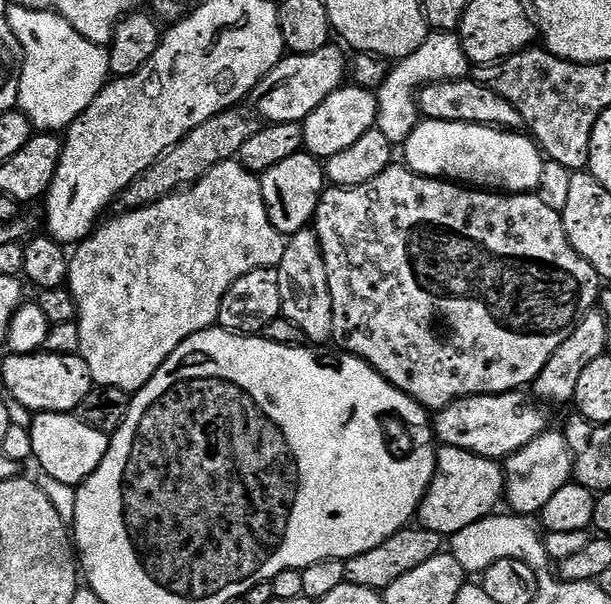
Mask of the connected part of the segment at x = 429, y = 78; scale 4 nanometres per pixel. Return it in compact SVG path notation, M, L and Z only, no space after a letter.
M431 33L414 54L399 61L389 71L382 87L377 89L377 129L393 144L404 143L420 121L417 92L428 84L463 79L469 73L468 68L470 61L455 33Z

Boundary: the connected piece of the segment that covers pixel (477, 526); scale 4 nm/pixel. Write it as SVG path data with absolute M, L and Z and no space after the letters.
M523 514L500 515L487 516L485 520L474 522L474 526L466 526L466 530L458 530L458 534L450 537L450 555L460 563L465 573L487 573L494 562L503 560L521 560L523 564L539 565L539 560L544 556L544 540L540 537L542 528L537 517Z

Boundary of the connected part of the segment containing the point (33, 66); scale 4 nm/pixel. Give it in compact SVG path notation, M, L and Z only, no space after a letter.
M12 6L8 9L10 30L20 37L22 67L20 69L19 111L40 134L60 134L88 109L88 100L56 100L51 88L84 88L88 83L109 83L112 57L107 47L88 40L68 20L56 12L40 12L36 8Z

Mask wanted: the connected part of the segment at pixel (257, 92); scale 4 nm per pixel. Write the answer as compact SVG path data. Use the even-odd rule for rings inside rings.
M329 46L322 50L314 50L314 54L298 56L285 55L274 66L270 74L252 91L250 103L256 107L261 121L268 124L300 124L330 94L337 92L345 83L350 72L350 60L343 47ZM341 48L341 49L340 49ZM344 51L344 52L343 52Z

